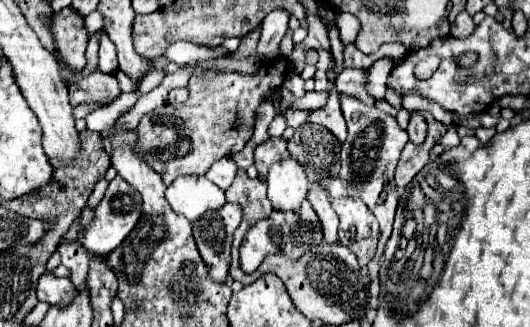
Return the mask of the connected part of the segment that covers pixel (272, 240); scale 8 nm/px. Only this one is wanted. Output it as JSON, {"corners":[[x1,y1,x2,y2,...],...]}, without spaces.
{"corners":[[308,200,302,202,298,210,290,210,290,212,272,210,268,218,256,222,246,232,240,246,240,268,246,274,252,274,268,254,286,254,288,258,300,258,302,254,306,254,306,250,312,250,320,242,322,242,322,224]]}

